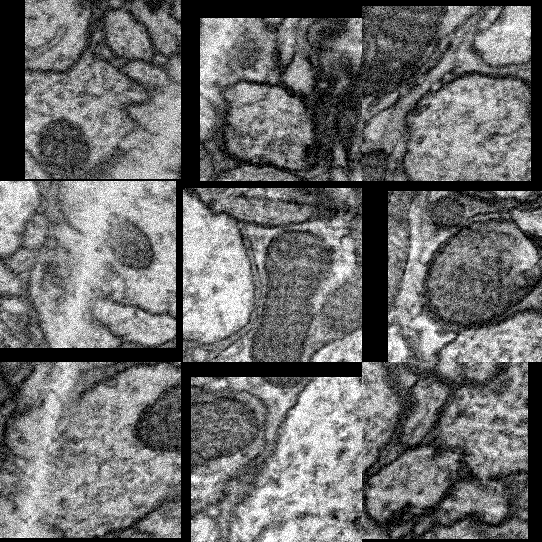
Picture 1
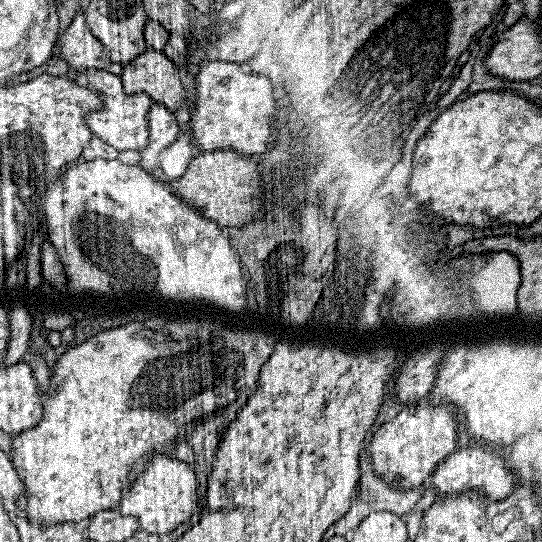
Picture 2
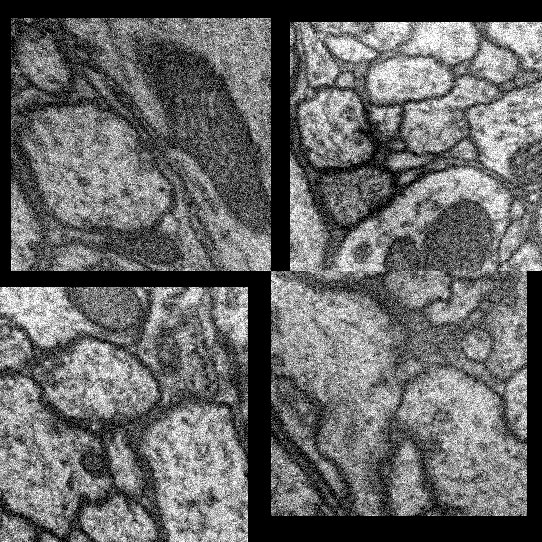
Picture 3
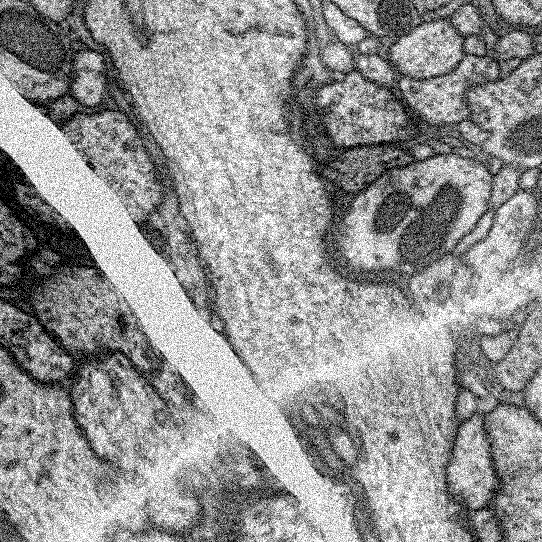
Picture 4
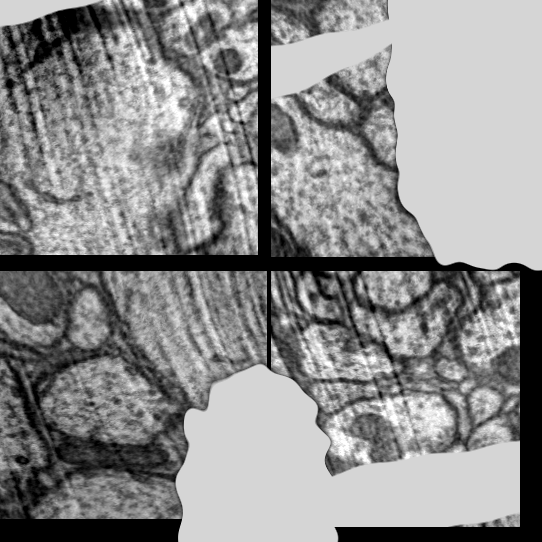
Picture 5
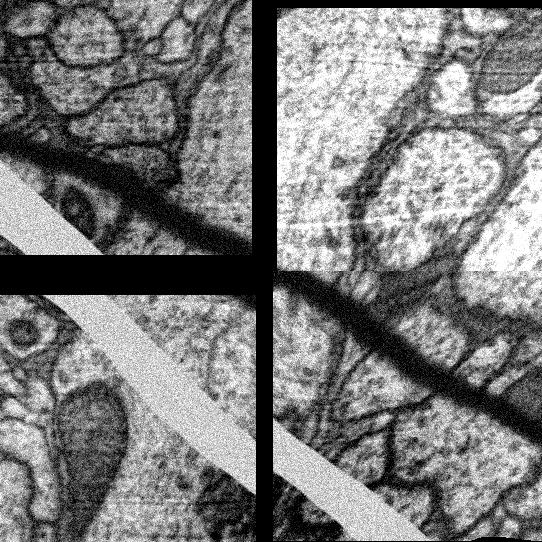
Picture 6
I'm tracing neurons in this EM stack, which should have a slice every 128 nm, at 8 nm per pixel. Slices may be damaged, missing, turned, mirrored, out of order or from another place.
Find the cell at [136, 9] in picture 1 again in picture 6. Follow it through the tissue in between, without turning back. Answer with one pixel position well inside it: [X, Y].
[33, 19]

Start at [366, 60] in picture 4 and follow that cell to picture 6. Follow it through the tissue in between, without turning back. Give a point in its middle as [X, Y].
[176, 37]

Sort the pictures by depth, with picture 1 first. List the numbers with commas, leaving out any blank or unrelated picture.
1, 2, 3, 4, 5, 6

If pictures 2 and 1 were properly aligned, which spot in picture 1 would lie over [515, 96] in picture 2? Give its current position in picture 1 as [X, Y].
[494, 84]

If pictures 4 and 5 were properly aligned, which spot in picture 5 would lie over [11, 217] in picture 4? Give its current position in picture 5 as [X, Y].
[20, 423]

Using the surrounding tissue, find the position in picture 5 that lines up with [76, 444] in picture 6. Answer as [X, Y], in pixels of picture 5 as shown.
[182, 163]

